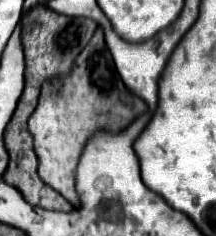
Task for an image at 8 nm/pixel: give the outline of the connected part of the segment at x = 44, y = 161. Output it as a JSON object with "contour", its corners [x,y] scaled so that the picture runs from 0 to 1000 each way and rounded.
{"contour":[[[458,114],[412,199],[366,233],[329,318],[227,343],[190,377],[181,445],[134,513],[134,555],[162,589],[162,648],[181,665],[181,750],[366,886],[375,852],[347,801],[347,725],[412,589],[449,555],[560,564],[671,470],[671,428],[616,403],[560,343],[477,174],[477,123]]]}

